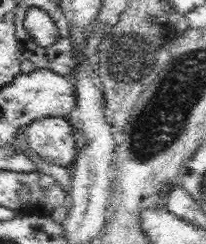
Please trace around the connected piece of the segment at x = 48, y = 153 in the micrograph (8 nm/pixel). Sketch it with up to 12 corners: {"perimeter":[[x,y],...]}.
{"perimeter":[[67,118],[24,129],[31,153],[70,168],[77,158]]}

